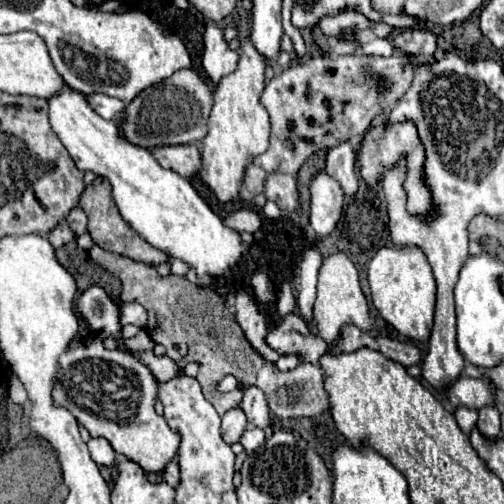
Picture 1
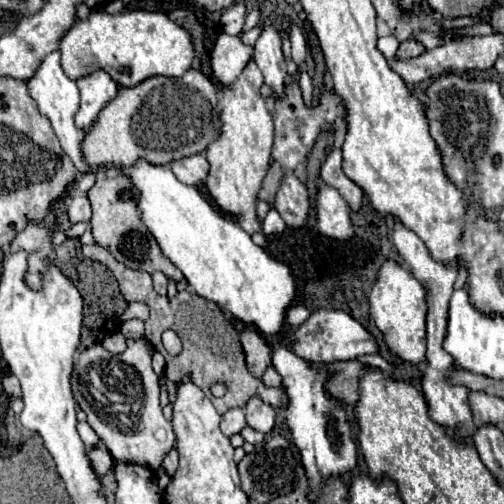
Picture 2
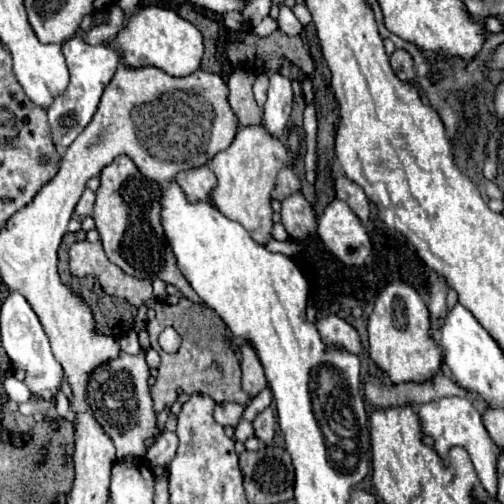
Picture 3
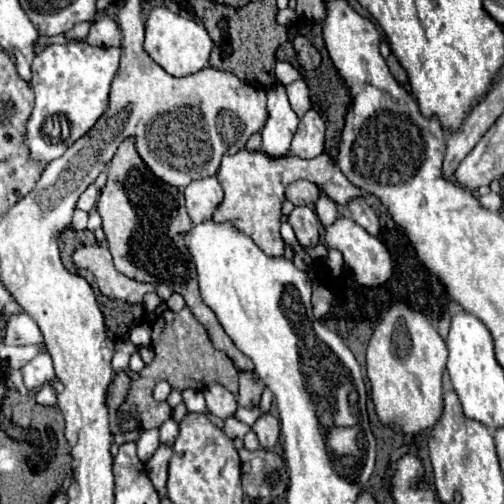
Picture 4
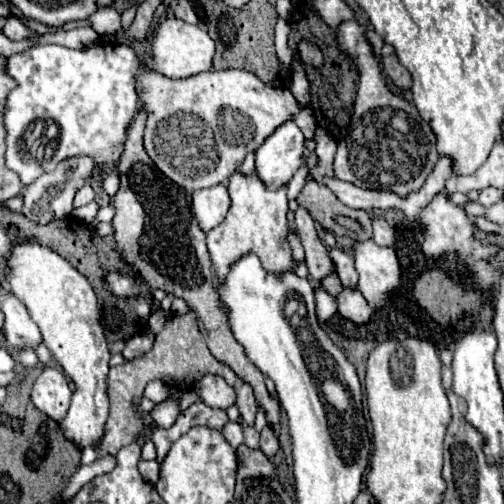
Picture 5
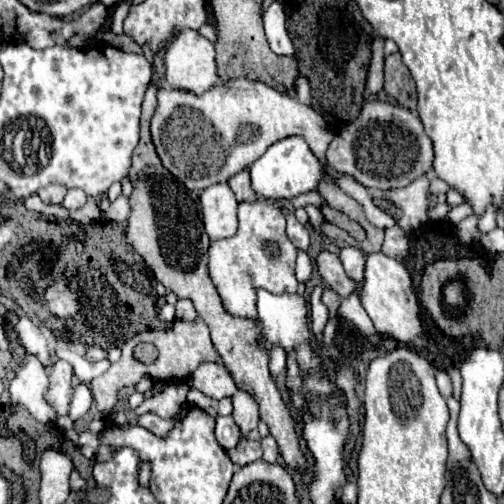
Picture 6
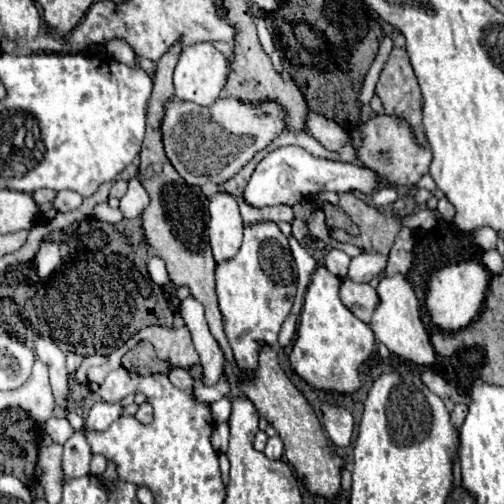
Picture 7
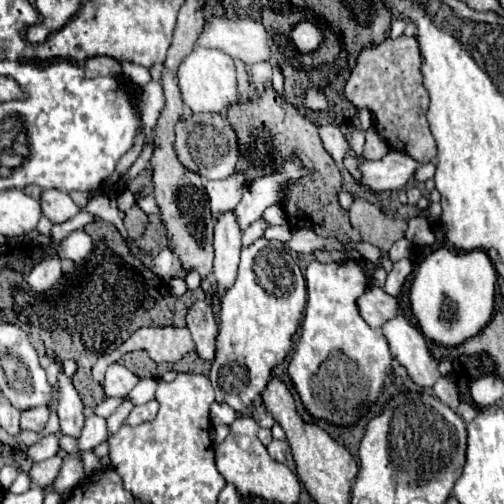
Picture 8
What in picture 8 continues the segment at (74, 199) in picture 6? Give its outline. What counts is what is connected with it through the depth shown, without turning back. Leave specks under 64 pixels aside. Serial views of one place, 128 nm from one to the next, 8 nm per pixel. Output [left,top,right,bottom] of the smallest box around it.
[40,190,78,222]

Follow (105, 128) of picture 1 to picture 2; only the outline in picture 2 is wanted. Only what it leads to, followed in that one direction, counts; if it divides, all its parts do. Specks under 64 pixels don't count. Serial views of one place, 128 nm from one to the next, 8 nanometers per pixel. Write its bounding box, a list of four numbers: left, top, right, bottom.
[28,52,298,336]

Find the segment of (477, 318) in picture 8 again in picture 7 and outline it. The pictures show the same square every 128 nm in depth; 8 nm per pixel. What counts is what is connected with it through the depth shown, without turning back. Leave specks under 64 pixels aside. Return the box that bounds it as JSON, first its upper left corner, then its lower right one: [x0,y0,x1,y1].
[426,260,490,332]

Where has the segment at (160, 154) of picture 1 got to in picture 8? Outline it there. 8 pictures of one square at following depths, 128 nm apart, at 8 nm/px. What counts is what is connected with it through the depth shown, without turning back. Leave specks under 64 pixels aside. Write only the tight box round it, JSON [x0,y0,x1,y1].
[202,210,242,298]

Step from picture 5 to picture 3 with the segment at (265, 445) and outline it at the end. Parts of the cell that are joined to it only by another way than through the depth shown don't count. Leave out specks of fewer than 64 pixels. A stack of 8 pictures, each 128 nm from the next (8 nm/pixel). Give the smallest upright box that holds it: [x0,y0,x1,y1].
[252,408,276,442]

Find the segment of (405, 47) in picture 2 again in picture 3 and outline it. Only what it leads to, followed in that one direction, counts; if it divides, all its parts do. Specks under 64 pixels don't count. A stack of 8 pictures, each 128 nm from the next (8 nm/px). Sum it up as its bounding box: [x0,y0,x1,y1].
[390,50,416,82]

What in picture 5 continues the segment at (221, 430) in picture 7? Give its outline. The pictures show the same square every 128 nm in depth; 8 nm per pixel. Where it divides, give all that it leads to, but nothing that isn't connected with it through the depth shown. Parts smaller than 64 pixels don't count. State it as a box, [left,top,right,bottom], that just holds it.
[224,422,244,448]

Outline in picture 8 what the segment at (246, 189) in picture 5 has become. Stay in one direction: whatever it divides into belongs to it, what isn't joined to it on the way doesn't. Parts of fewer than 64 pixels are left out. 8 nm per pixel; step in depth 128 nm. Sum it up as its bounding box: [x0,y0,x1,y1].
[210,238,306,412]

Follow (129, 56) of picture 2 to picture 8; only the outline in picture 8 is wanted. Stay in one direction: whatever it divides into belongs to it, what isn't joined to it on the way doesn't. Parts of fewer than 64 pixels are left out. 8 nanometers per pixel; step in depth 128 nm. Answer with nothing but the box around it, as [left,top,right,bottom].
[178,46,240,112]

